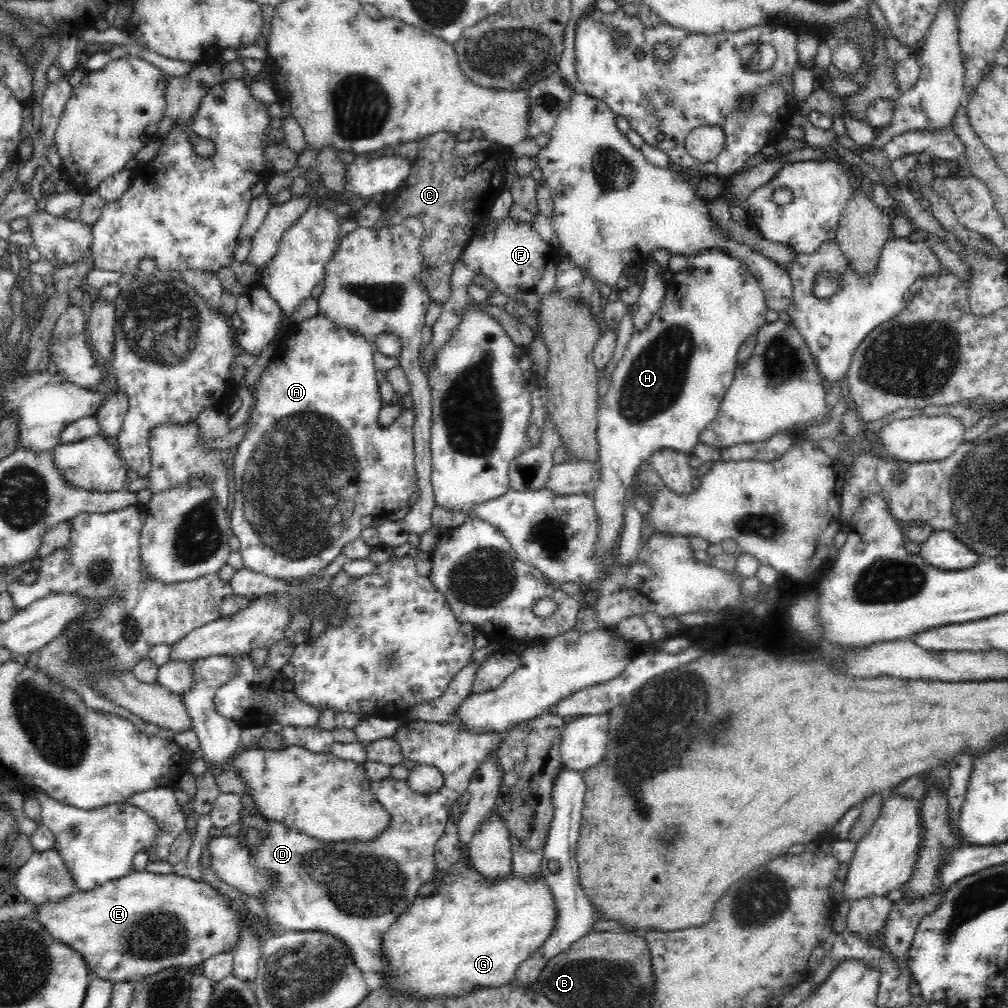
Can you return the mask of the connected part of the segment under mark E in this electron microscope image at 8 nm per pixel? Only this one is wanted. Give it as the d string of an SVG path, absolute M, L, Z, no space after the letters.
M137 870L118 880L105 882L92 890L68 895L58 902L45 902L39 905L38 913L31 916L44 926L54 940L77 950L87 963L92 977L114 983L140 981L174 964L198 968L217 954L231 954L244 930L253 930L262 944L262 937L265 935L260 930L264 931L266 927L260 928L259 925L263 921L251 920L248 915L246 908L233 908L221 892L204 880L194 880L174 873L158 874Z

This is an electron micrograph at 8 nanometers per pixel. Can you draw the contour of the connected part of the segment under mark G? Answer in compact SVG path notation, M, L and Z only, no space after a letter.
M461 858L460 862L452 866L447 872L439 872L436 881L440 881L440 888L435 893L424 898L418 898L416 902L413 902L392 923L392 927L384 934L382 940L380 940L382 941L380 957L386 963L386 972L382 974L382 978L385 981L384 987L390 991L390 995L410 997L410 999L462 998L476 989L494 988L513 982L520 963L524 962L525 958L528 958L530 954L534 954L540 948L540 944L548 938L555 926L556 907L554 907L552 894L550 894L550 889L548 889L548 885L546 885L543 877L540 877L537 881L526 881L526 879L516 877L512 872L505 879L501 878L497 881L490 881L482 877L480 873L476 873L476 870L472 869L468 859Z

